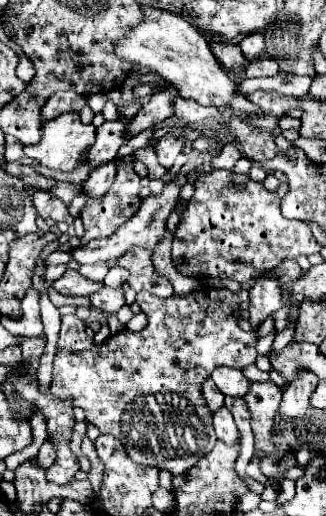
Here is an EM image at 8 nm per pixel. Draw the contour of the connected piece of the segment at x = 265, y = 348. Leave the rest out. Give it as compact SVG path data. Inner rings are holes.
M273 329L263 338L259 338L256 344L256 350L259 354L266 355L270 351L273 339L275 338L275 335L277 335L277 333L277 330Z

